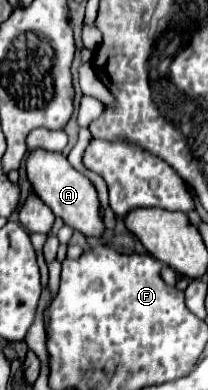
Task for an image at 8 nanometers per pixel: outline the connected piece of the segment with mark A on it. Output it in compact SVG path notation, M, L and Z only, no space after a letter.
M36 148L26 158L28 180L32 184L34 194L54 212L54 216L62 218L64 224L82 232L84 236L100 236L104 230L104 222L100 220L100 202L94 184L80 174L62 152L48 152L44 148Z

